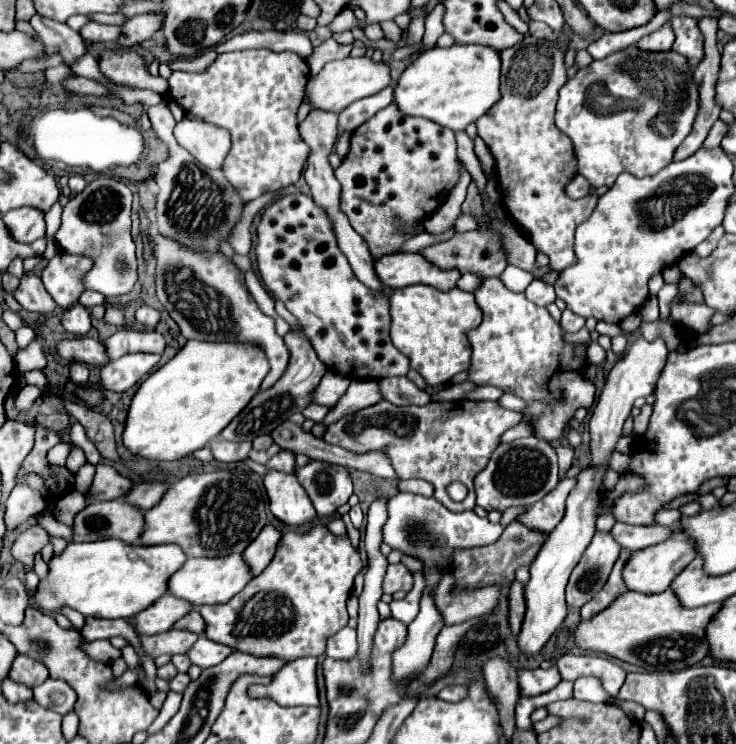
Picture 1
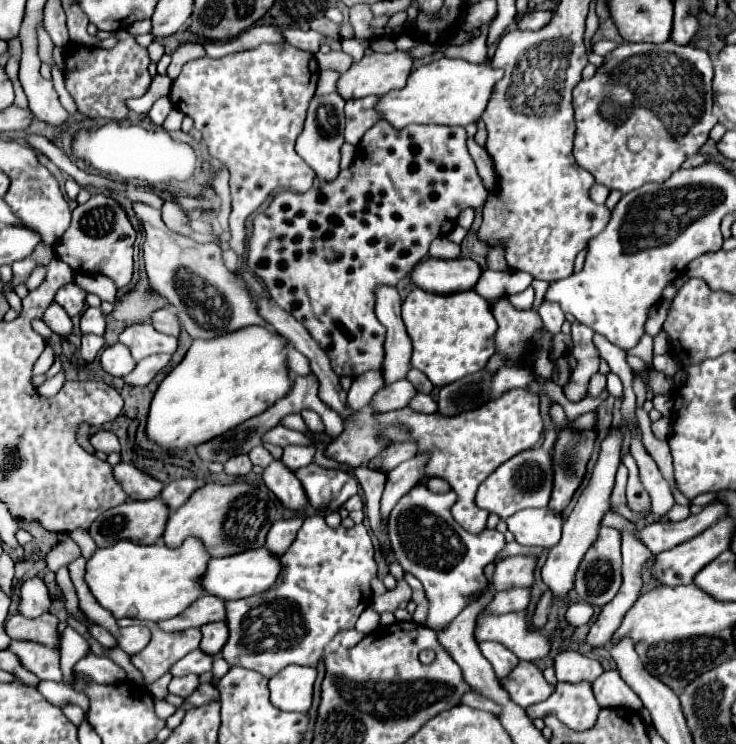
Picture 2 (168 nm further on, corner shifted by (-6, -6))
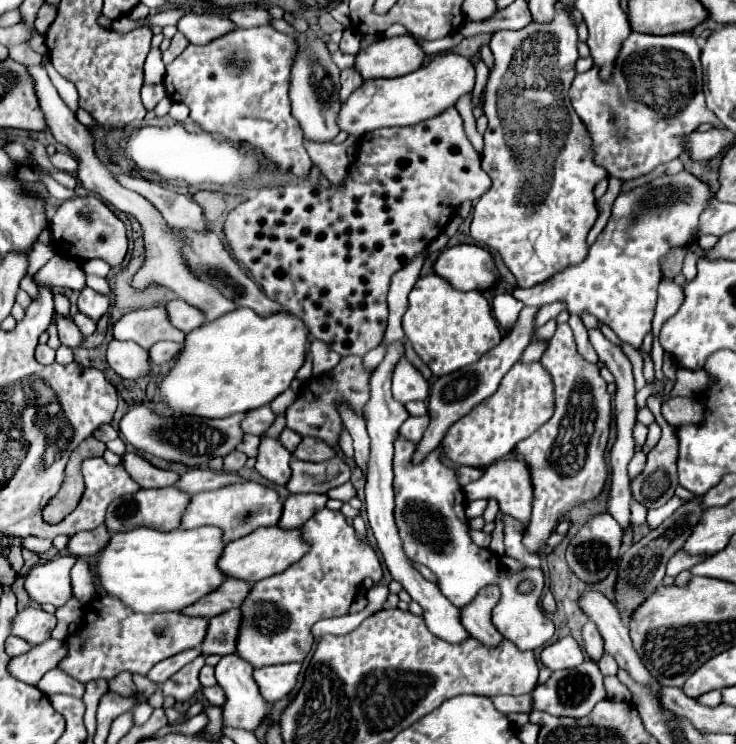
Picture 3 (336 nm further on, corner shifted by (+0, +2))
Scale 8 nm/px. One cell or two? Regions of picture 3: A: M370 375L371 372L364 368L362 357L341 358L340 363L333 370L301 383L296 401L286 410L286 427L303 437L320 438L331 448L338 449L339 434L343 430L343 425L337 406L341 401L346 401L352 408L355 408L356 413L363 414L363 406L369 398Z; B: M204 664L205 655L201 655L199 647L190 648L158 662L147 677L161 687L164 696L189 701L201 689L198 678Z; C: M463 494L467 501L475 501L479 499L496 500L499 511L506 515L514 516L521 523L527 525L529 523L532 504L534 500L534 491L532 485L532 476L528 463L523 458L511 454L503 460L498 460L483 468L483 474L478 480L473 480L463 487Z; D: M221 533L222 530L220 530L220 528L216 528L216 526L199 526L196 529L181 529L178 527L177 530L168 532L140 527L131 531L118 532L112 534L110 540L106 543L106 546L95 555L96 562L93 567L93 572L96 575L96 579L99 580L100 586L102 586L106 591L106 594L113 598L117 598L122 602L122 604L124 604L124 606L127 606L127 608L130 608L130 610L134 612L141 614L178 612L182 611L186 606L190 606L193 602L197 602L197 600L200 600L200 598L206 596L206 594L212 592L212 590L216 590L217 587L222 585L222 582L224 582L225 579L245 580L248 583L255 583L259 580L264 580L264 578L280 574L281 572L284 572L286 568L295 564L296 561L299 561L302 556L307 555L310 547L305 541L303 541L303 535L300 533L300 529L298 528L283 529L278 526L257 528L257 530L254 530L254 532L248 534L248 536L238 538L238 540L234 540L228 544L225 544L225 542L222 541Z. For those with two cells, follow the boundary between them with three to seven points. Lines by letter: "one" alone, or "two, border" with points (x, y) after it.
A: one
B: two, border (201, 655), (186, 663), (160, 686)
C: one
D: two, border (225, 544), (216, 561), (216, 566), (225, 578)

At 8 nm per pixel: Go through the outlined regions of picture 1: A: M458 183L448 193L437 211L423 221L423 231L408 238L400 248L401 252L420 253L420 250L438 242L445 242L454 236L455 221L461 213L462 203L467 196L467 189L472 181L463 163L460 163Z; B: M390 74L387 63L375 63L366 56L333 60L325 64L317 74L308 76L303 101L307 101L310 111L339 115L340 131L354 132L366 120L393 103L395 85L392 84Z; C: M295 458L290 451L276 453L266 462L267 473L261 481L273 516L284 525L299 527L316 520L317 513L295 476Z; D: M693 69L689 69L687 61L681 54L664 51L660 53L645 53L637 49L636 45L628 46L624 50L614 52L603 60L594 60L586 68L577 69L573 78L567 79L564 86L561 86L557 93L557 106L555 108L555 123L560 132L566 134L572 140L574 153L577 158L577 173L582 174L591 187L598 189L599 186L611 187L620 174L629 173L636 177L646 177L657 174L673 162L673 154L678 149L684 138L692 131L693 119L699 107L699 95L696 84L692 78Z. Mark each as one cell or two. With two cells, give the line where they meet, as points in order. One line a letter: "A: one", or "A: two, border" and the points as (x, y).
A: two, border (454, 225), (452, 224), (445, 230), (437, 233), (424, 229)
B: two, border (391, 84), (386, 85), (372, 95), (356, 99), (338, 114)
C: two, border (267, 470), (276, 469), (284, 473), (294, 473)
D: one

